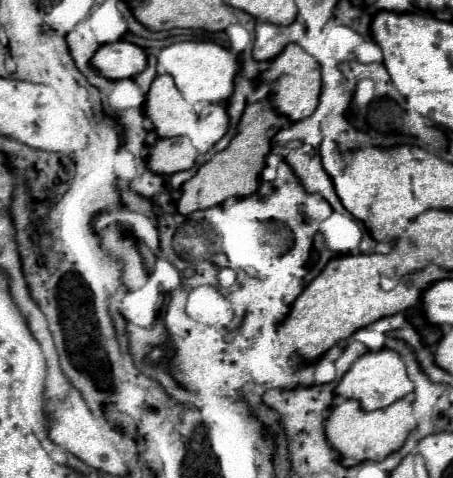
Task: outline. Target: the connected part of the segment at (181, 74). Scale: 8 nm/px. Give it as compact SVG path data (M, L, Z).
M176 42L158 54L158 74L170 74L188 102L226 102L240 68L238 56L214 42Z

